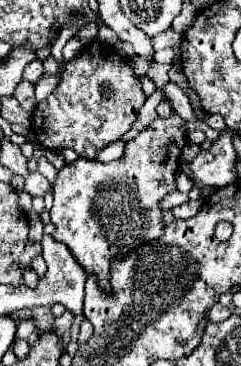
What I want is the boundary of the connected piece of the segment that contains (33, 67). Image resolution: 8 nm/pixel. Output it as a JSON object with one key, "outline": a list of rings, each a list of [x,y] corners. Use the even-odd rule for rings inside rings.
{"outline":[[[33,60],[33,62],[29,62],[29,64],[25,66],[25,74],[23,74],[25,80],[37,82],[41,76],[43,76],[43,62],[41,62],[41,60]]]}

